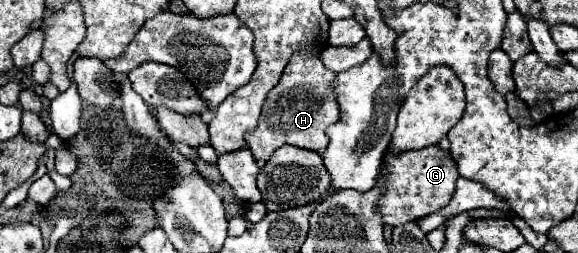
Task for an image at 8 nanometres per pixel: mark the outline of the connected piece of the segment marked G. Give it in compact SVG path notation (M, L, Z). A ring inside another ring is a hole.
M428 145L418 151L404 151L388 157L382 165L386 171L384 193L378 201L378 213L386 225L404 225L408 221L418 221L446 207L456 191L456 179L460 179L458 167L440 145Z

